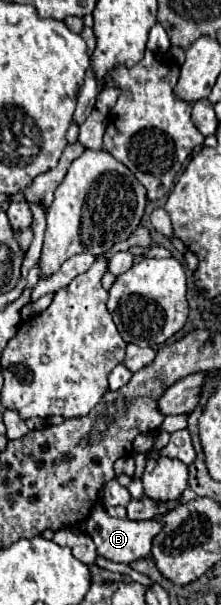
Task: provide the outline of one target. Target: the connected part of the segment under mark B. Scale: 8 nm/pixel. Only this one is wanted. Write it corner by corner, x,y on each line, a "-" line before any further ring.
100,503
94,507
94,511
86,521
86,531
94,539
98,555
114,563
132,563
136,559
148,557
152,539
160,533
160,529
162,529
162,523
158,521
130,521
130,519
110,517

